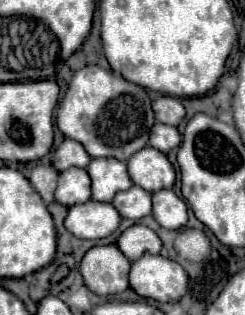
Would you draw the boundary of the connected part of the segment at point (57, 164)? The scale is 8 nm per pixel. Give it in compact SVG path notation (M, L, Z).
M64 139L52 155L52 165L56 171L66 171L70 167L86 167L88 161L90 155L86 155L84 147L72 139Z

